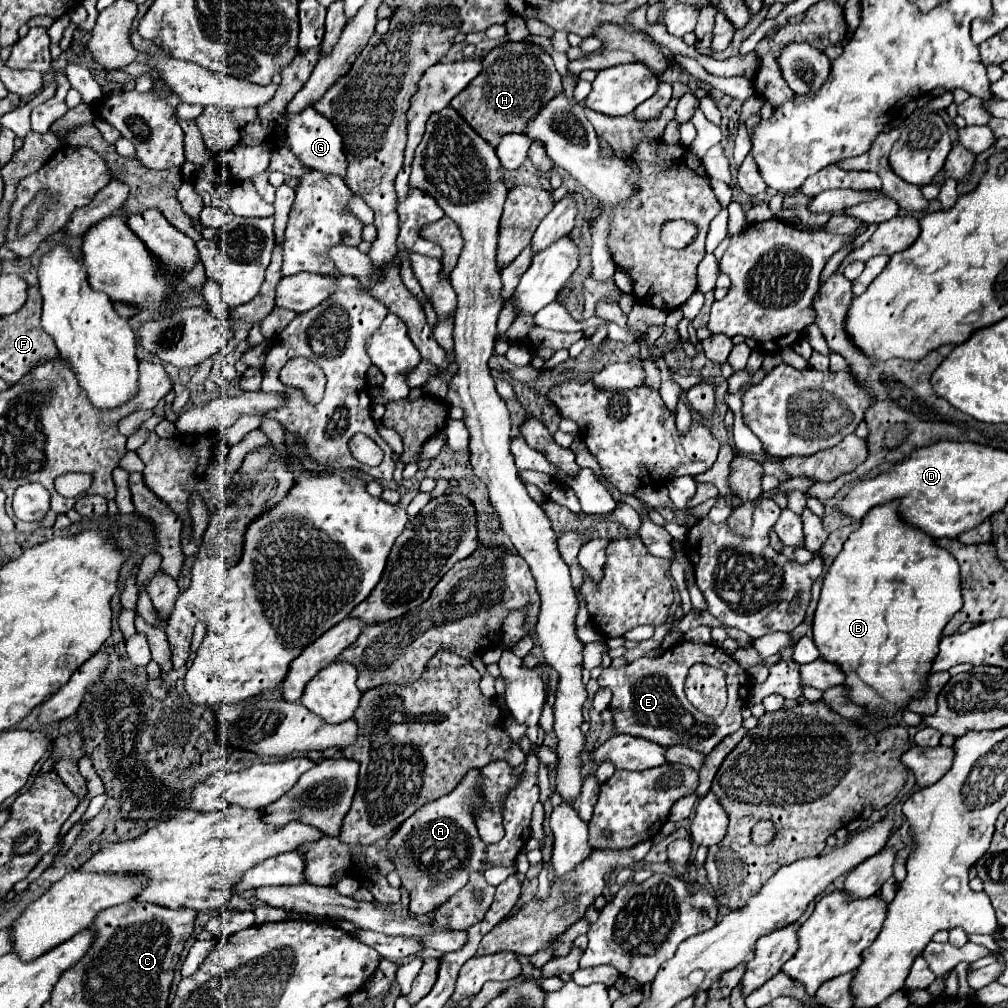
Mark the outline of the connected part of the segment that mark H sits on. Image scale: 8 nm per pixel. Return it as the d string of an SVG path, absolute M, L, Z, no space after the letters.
M503 42L487 52L481 74L451 100L451 106L459 110L479 136L497 146L505 134L525 132L529 120L559 94L563 94L561 74L555 70L549 52L529 42Z

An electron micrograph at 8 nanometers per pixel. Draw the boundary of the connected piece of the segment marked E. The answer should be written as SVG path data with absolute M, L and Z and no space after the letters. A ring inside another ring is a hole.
M679 642L673 648L669 648L665 654L657 658L639 658L637 670L647 670L639 678L637 684L625 688L625 694L613 694L611 700L611 714L615 722L617 734L631 734L631 736L643 736L647 740L653 740L663 746L691 746L697 752L709 754L727 734L733 734L735 730L741 728L743 718L741 718L741 708L745 704L745 698L749 698L751 684L745 674L745 670L729 656L721 646L715 644L695 644L695 642ZM697 664L717 664L717 668L725 670L727 674L727 684L729 684L729 702L723 710L721 716L717 718L707 718L697 708L687 702L687 696L683 692L683 682L685 682L685 672Z

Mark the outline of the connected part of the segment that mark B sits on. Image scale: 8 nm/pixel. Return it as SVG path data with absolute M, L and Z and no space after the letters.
M893 500L869 510L831 564L815 610L813 640L821 658L837 662L847 674L845 686L859 706L869 708L869 714L891 716L897 710L903 710L911 698L921 696L929 664L933 662L933 656L937 656L941 632L961 606L963 594L957 560L945 552L945 548L939 548L933 536L921 528L909 526L899 516L899 500Z

